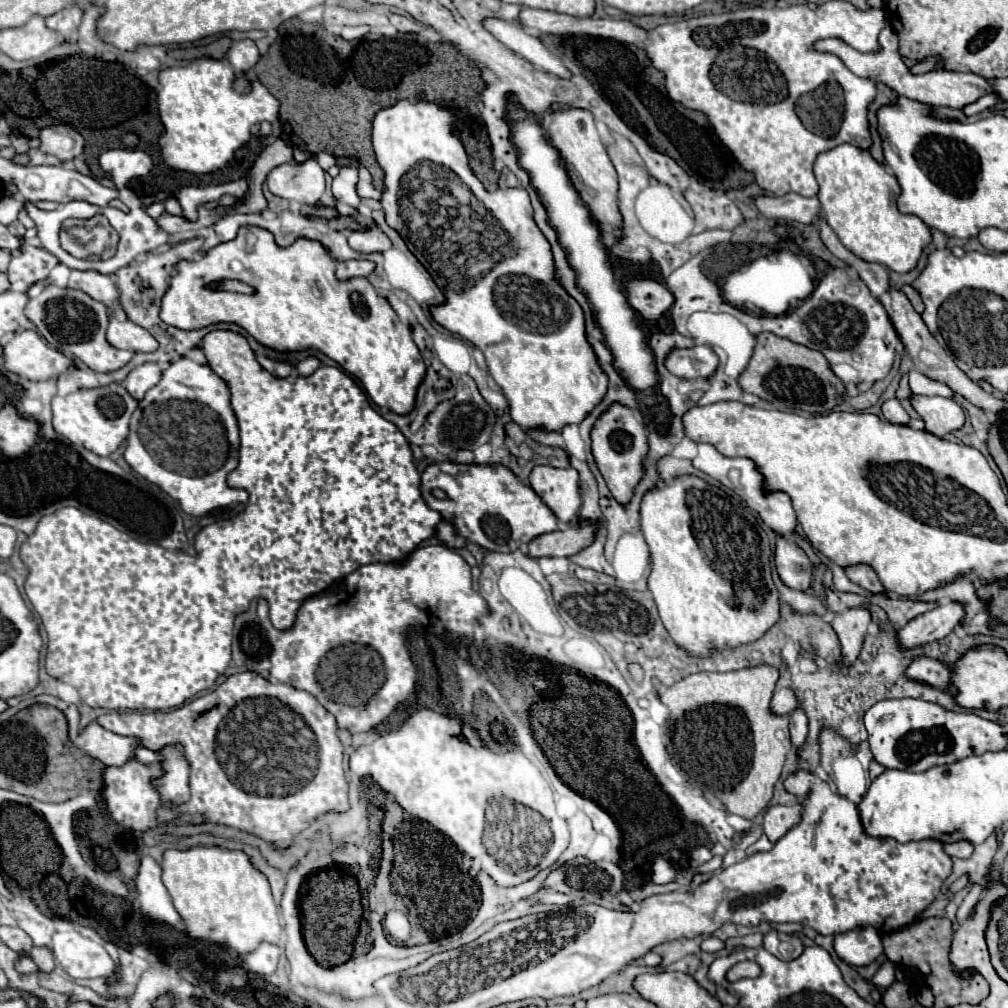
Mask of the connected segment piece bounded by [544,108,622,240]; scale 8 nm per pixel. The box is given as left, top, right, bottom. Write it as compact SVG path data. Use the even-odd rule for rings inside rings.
M556 110L544 122L552 146L560 152L560 158L570 174L572 184L576 186L580 198L592 212L592 218L598 222L600 228L608 228L608 238L614 240L618 234L618 226L622 226L622 214L618 214L618 174L608 158L606 148L600 142L594 118L588 110Z

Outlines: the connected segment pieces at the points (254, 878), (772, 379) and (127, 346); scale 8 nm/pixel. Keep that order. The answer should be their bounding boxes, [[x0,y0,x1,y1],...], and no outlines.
[[162,846,282,956],[738,332,844,414],[108,320,158,352]]

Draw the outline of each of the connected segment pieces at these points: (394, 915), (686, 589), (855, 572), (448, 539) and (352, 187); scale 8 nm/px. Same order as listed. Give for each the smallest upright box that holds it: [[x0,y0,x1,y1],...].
[[384,912,410,944],[640,476,780,658],[844,564,884,594],[435,520,466,549],[332,164,360,208]]

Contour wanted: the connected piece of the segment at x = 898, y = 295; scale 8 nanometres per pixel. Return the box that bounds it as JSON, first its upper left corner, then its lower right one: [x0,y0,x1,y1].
[890,288,1004,414]

